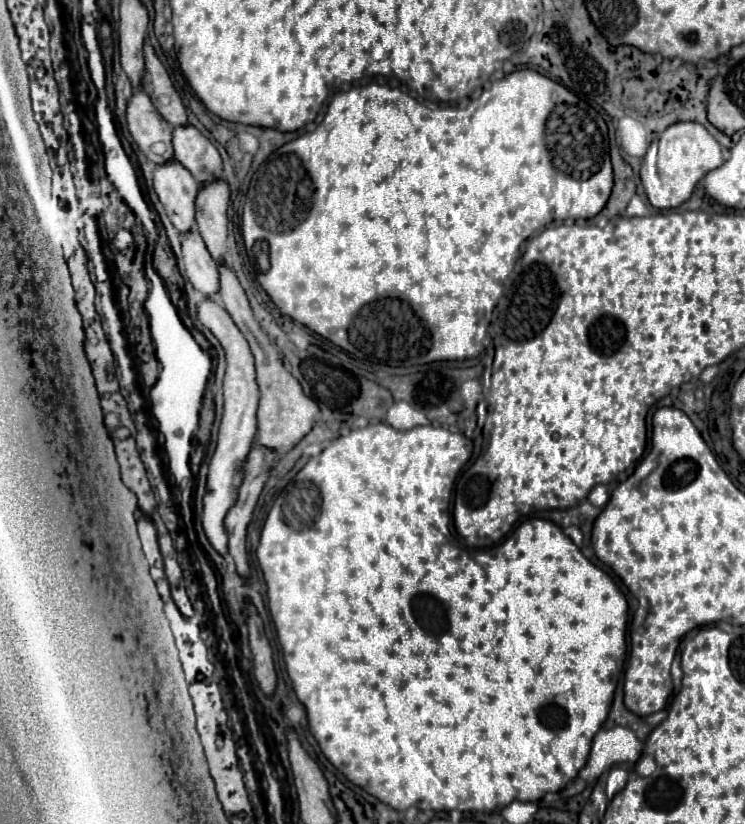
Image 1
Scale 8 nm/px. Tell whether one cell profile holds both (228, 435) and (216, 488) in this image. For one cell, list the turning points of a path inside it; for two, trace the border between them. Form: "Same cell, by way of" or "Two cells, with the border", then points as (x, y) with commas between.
Same cell, by way of (223, 462)

